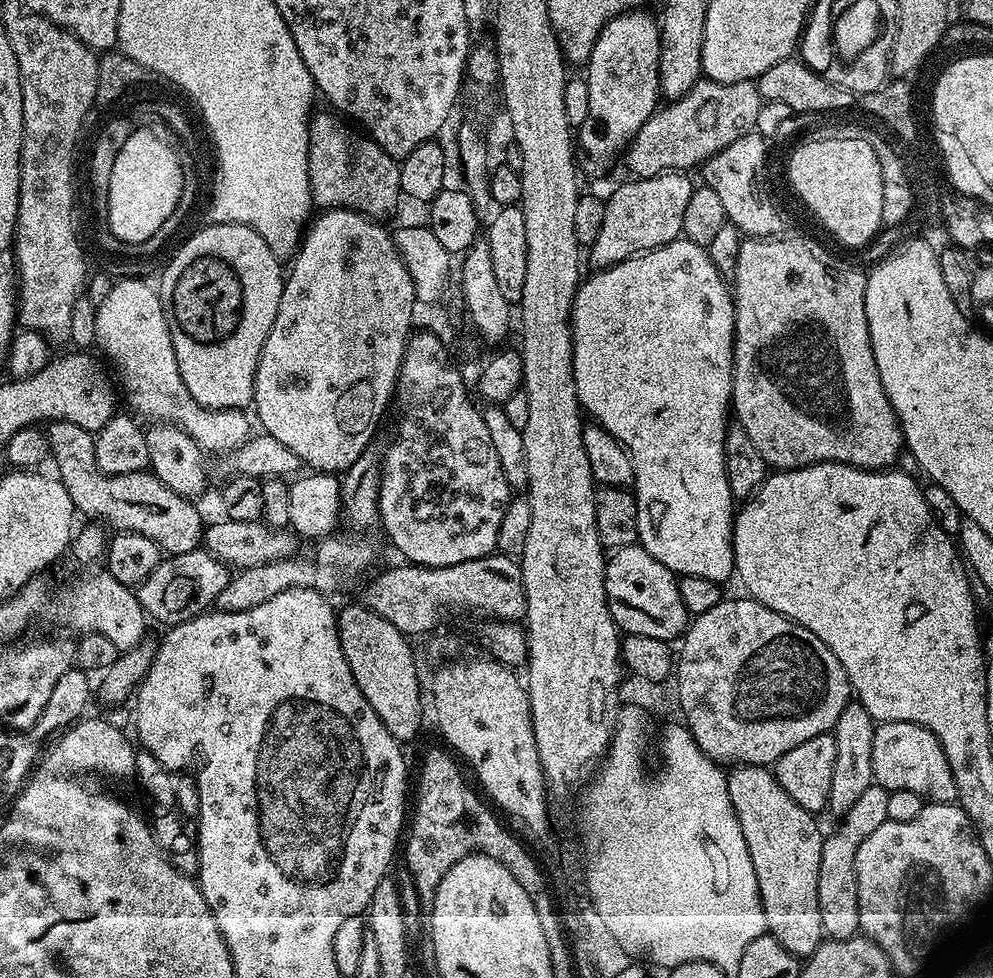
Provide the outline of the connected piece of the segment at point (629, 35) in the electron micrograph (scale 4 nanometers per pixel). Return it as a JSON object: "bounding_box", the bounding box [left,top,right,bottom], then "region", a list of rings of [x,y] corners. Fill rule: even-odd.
{"bounding_box":[578,10,661,176],"region":[[[648,10],[621,12],[598,34],[594,46],[590,50],[590,58],[586,62],[586,79],[590,90],[590,114],[586,114],[586,122],[578,129],[578,156],[582,168],[600,176],[616,160],[616,155],[623,153],[628,143],[642,130],[642,126],[650,119],[661,103],[660,94],[660,25],[657,17]]]}

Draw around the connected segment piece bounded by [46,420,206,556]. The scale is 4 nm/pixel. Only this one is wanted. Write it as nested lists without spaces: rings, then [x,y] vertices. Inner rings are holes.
[[[53,420],[47,425],[46,435],[48,437],[48,451],[51,463],[56,463],[55,475],[62,486],[66,488],[67,493],[70,494],[75,511],[80,516],[95,518],[97,521],[107,525],[109,529],[112,527],[112,530],[116,532],[146,534],[146,538],[150,538],[159,546],[161,553],[169,556],[194,552],[201,547],[206,520],[200,517],[199,510],[192,505],[195,503],[189,497],[174,494],[174,490],[170,490],[170,486],[163,484],[151,470],[107,476],[96,465],[96,459],[94,458],[96,442],[93,433],[82,430],[82,426],[74,426],[74,422]]]

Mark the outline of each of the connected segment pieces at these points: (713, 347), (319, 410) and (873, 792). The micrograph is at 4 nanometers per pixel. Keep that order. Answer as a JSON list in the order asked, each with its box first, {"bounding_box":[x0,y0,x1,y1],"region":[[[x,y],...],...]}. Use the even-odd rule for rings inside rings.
[{"bounding_box":[572,242,736,585],"region":[[[673,242],[649,252],[642,252],[629,260],[620,260],[614,266],[593,271],[591,274],[593,276],[589,280],[588,277],[581,279],[572,307],[572,369],[578,402],[589,417],[592,415],[591,419],[595,423],[623,444],[632,460],[634,495],[638,506],[636,535],[640,547],[654,554],[654,558],[658,558],[662,566],[675,572],[677,577],[710,578],[712,584],[723,585],[724,580],[733,579],[736,566],[736,559],[732,556],[734,497],[724,461],[724,439],[728,433],[732,407],[732,339],[736,321],[736,306],[729,285],[708,257],[708,249],[687,242]]]},{"bounding_box":[254,208,418,474],"region":[[[328,208],[320,217],[318,216],[311,221],[310,227],[305,231],[300,247],[291,261],[292,269],[289,267],[286,272],[282,302],[278,302],[278,314],[274,318],[274,326],[270,326],[270,334],[262,346],[262,354],[258,362],[254,409],[256,408],[256,416],[264,427],[261,429],[267,435],[278,438],[278,442],[282,442],[286,450],[294,450],[301,465],[308,467],[309,464],[309,469],[317,472],[343,474],[348,471],[350,465],[358,462],[360,455],[367,450],[369,444],[373,443],[375,436],[372,435],[375,434],[376,427],[379,426],[380,419],[388,408],[388,399],[393,399],[408,337],[414,328],[412,307],[416,308],[418,303],[414,282],[411,281],[403,258],[395,246],[393,233],[389,229],[384,229],[387,227],[381,221],[371,220],[369,216],[363,216],[360,212],[351,212],[348,208]]]},{"bounding_box":[818,783,888,940],"region":[[[877,783],[867,787],[851,806],[850,810],[843,813],[843,820],[831,834],[825,837],[822,846],[822,857],[819,862],[818,870],[818,898],[819,912],[822,914],[824,933],[829,939],[845,940],[855,935],[859,931],[858,908],[857,908],[857,878],[856,878],[856,856],[857,848],[862,841],[873,833],[878,826],[888,820],[887,799],[888,790]]]}]

